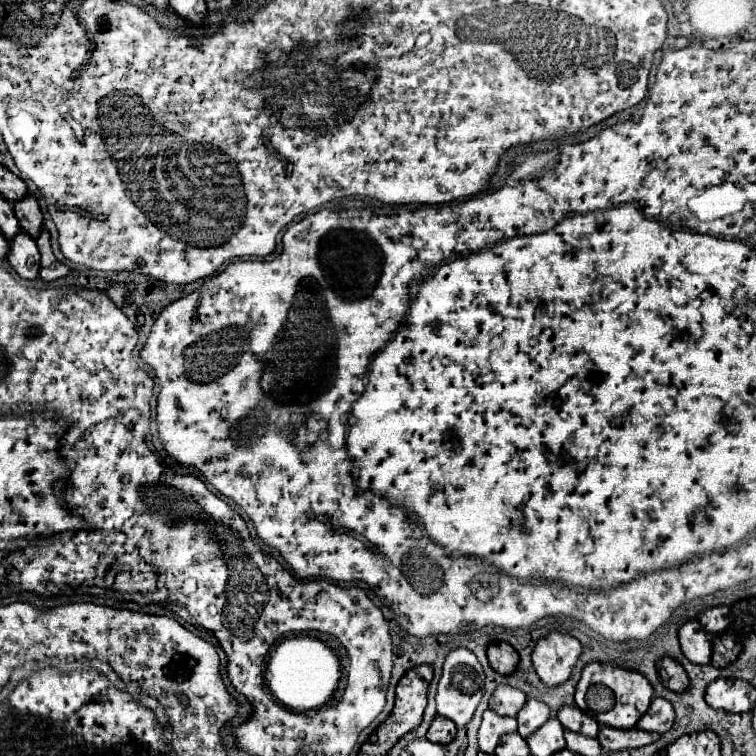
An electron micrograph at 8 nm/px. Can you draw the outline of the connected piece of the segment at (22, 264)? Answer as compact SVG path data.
M19 231L9 243L11 245L9 245L7 261L11 263L11 267L19 273L19 277L35 279L39 273L39 251L35 239L25 231Z

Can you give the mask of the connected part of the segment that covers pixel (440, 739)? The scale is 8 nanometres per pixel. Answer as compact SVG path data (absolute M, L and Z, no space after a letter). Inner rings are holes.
M437 715L427 731L427 739L435 743L451 743L451 739L455 737L455 731L457 731L457 725L451 719Z

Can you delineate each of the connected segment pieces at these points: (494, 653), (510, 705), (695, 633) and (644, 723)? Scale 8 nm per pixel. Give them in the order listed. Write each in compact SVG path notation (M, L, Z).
M507 641L491 643L487 647L487 657L489 657L489 665L503 675L509 675L511 671L515 671L515 667L519 663L517 651Z
M499 685L491 699L489 699L489 709L495 709L497 715L505 715L505 717L515 717L519 713L519 709L525 705L527 695L511 685Z
M691 619L685 625L681 625L679 641L681 641L681 649L683 649L685 657L691 663L697 663L697 665L707 665L709 663L711 641L709 641L707 631L701 627L701 623L697 619Z
M655 697L651 701L649 711L637 721L637 727L643 731L655 731L655 733L667 733L671 723L675 719L675 711L673 705L663 699L663 697Z

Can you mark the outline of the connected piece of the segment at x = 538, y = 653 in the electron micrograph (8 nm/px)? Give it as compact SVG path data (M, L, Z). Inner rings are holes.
M551 631L535 643L533 667L545 685L555 687L569 679L581 651L581 643L573 635Z

